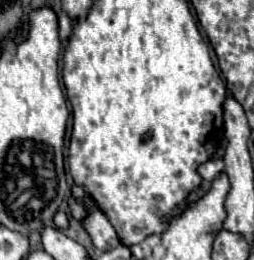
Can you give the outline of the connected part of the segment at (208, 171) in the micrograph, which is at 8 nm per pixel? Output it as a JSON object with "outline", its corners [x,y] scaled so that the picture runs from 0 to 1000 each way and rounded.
{"outline":[[[839,612],[839,619],[815,619],[783,642],[783,665],[807,696],[831,696],[846,673],[870,673],[886,665],[886,619],[878,612]]]}

